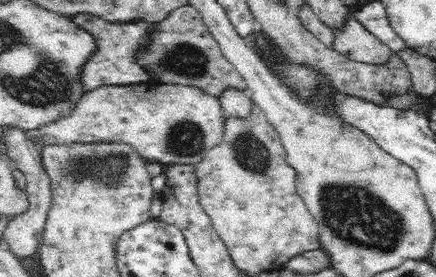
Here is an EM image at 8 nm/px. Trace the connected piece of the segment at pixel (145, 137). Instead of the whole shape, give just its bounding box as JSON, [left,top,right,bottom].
[22,83,225,166]

